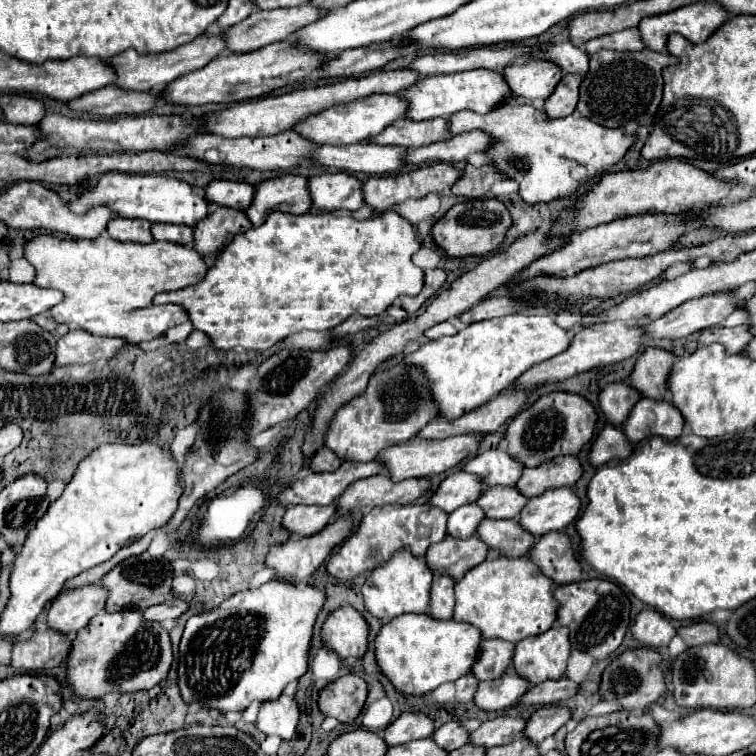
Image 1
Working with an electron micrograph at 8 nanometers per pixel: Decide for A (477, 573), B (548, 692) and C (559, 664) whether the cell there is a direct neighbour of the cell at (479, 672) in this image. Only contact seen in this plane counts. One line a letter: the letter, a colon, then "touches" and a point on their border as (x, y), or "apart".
A: touches (499, 639)
B: apart
C: touches (512, 656)

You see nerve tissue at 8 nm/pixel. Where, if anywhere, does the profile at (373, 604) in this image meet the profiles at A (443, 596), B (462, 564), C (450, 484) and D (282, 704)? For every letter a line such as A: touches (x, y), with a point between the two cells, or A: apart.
A: touches (428, 594)
B: touches (429, 567)
C: apart
D: apart

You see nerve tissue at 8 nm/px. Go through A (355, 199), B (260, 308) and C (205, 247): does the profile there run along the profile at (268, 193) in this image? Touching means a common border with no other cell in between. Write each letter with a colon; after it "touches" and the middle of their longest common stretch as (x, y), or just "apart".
A: touches (309, 191)
B: touches (282, 211)
C: touches (249, 218)

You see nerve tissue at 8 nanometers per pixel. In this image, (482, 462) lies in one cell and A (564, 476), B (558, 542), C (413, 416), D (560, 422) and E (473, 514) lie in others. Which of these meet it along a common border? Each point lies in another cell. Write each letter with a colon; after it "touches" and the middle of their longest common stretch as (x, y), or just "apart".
A: touches (519, 477)
B: apart
C: apart
D: touches (512, 457)
E: apart

